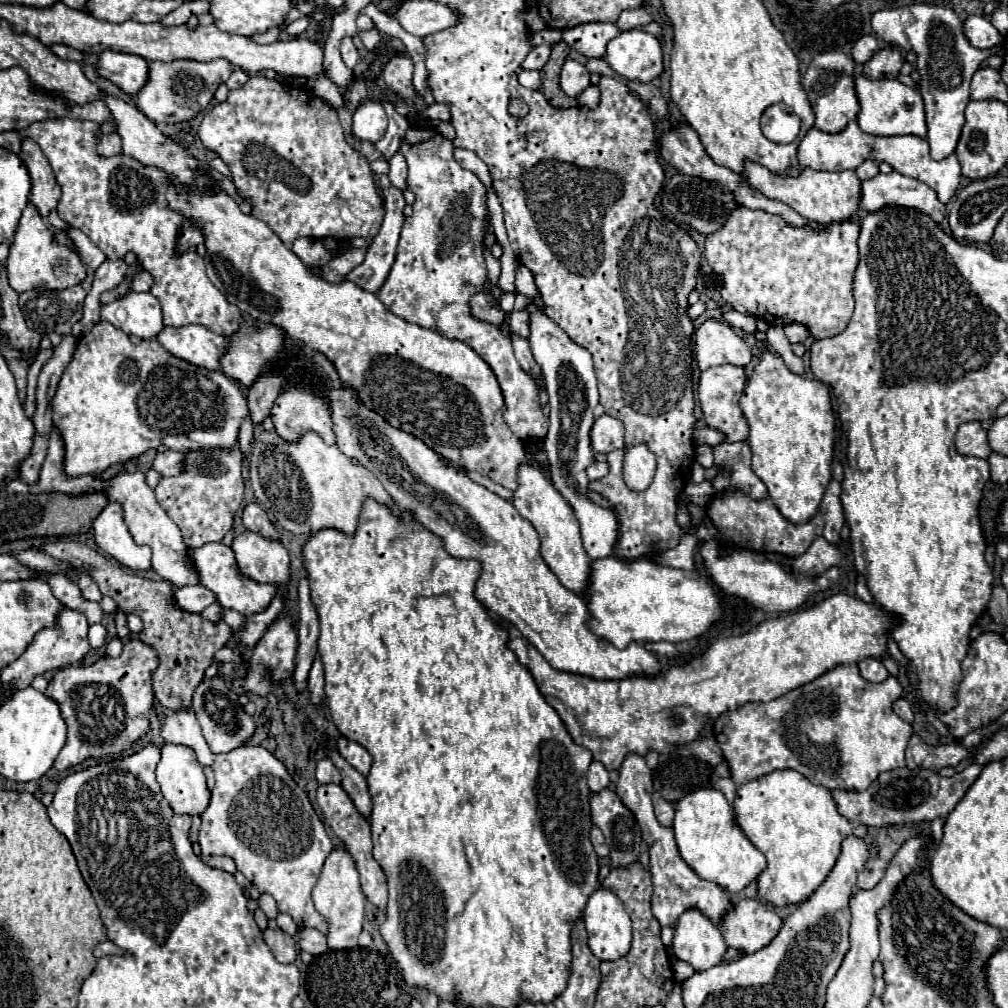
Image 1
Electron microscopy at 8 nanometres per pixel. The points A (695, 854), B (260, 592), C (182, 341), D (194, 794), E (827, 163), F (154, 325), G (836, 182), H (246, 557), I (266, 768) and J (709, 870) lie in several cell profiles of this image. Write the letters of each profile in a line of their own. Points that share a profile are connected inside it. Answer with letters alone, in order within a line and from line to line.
A J
B
C
D
E
F
G
H
I

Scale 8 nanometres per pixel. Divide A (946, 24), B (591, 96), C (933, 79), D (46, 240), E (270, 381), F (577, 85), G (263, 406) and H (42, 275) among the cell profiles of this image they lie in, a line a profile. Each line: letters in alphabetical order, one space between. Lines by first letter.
A C
B
D H
E G
F

